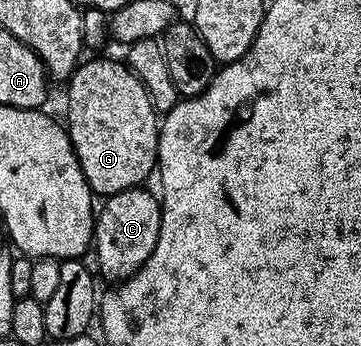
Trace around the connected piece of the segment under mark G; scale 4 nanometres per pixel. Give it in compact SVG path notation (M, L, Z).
M121 59L118 60L90 60L79 63L74 72L70 76L66 88L66 120L64 119L64 127L70 134L70 141L76 150L76 158L80 162L80 170L84 170L84 178L88 182L90 191L95 197L105 198L115 196L129 188L137 188L147 183L146 179L152 176L158 163L158 129L160 127L159 113L155 112L148 90L140 82L140 78L129 68Z

